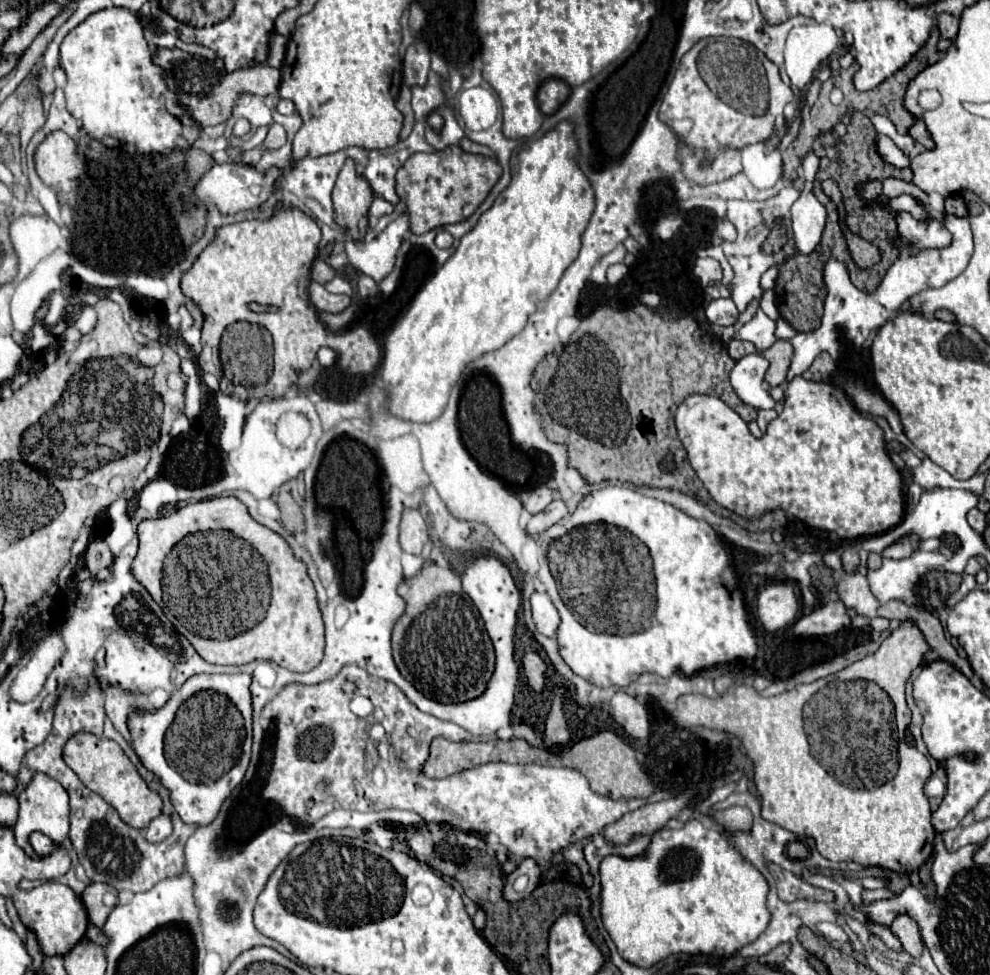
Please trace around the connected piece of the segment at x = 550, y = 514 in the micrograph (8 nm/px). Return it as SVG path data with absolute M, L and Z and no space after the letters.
M554 499L546 509L542 509L540 513L536 513L530 523L528 523L528 533L540 533L546 531L548 527L552 527L554 523L558 523L564 515L568 513L568 507L562 499Z

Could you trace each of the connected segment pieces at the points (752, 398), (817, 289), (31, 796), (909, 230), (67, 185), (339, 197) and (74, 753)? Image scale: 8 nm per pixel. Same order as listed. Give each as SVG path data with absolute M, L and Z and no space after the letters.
M746 355L740 361L736 361L732 373L730 373L730 383L738 397L752 405L754 409L772 409L774 399L768 395L768 387L764 383L764 373L768 369L768 361L760 355Z
M828 249L814 255L804 257L792 257L780 265L780 277L776 279L774 293L776 293L776 305L790 325L806 325L806 327L818 327L822 317L822 301L826 297L826 289L822 283L822 265L828 257Z
M34 773L32 781L18 795L18 801L20 801L20 811L18 811L18 821L14 825L14 835L16 843L28 855L34 857L34 851L28 845L28 835L32 831L40 831L50 839L54 839L56 843L64 843L64 839L68 837L68 793L56 779L48 777L46 773Z
M902 211L902 213L896 213L896 221L898 221L900 235L908 239L914 247L920 247L920 249L944 247L952 241L952 233L938 219L928 217L918 221L910 213Z
M52 131L36 147L34 163L40 179L54 189L64 189L68 203L74 205L78 177L84 171L84 161L76 153L76 143L66 133Z
M346 161L344 169L340 169L336 189L332 191L332 201L338 225L346 227L354 239L362 239L368 229L372 187L366 177L356 173L356 165L352 165L352 161Z
M76 733L64 745L64 761L66 765L80 777L80 781L98 793L104 801L108 801L118 815L132 827L144 829L154 817L162 813L162 797L152 791L132 761L124 755L120 745L106 737L96 737L94 733Z

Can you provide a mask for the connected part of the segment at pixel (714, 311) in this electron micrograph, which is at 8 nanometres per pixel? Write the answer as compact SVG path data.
M716 299L706 307L706 319L716 325L734 325L738 309L732 299Z

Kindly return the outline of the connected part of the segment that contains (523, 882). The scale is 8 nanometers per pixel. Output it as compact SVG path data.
M532 859L520 861L520 865L514 869L514 873L510 873L506 877L506 883L502 889L504 899L514 903L514 901L522 901L524 897L530 897L532 891L540 883L540 873L542 873L542 869L536 865L536 861L532 861Z

